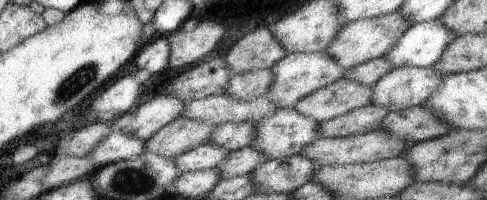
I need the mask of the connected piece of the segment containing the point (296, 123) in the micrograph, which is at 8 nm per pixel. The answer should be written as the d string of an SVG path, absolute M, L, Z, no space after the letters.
M277 107L272 114L260 119L255 124L254 136L248 146L261 152L267 159L298 155L302 149L306 148L307 144L313 143L320 138L317 131L318 125L317 120L304 116L296 109Z

